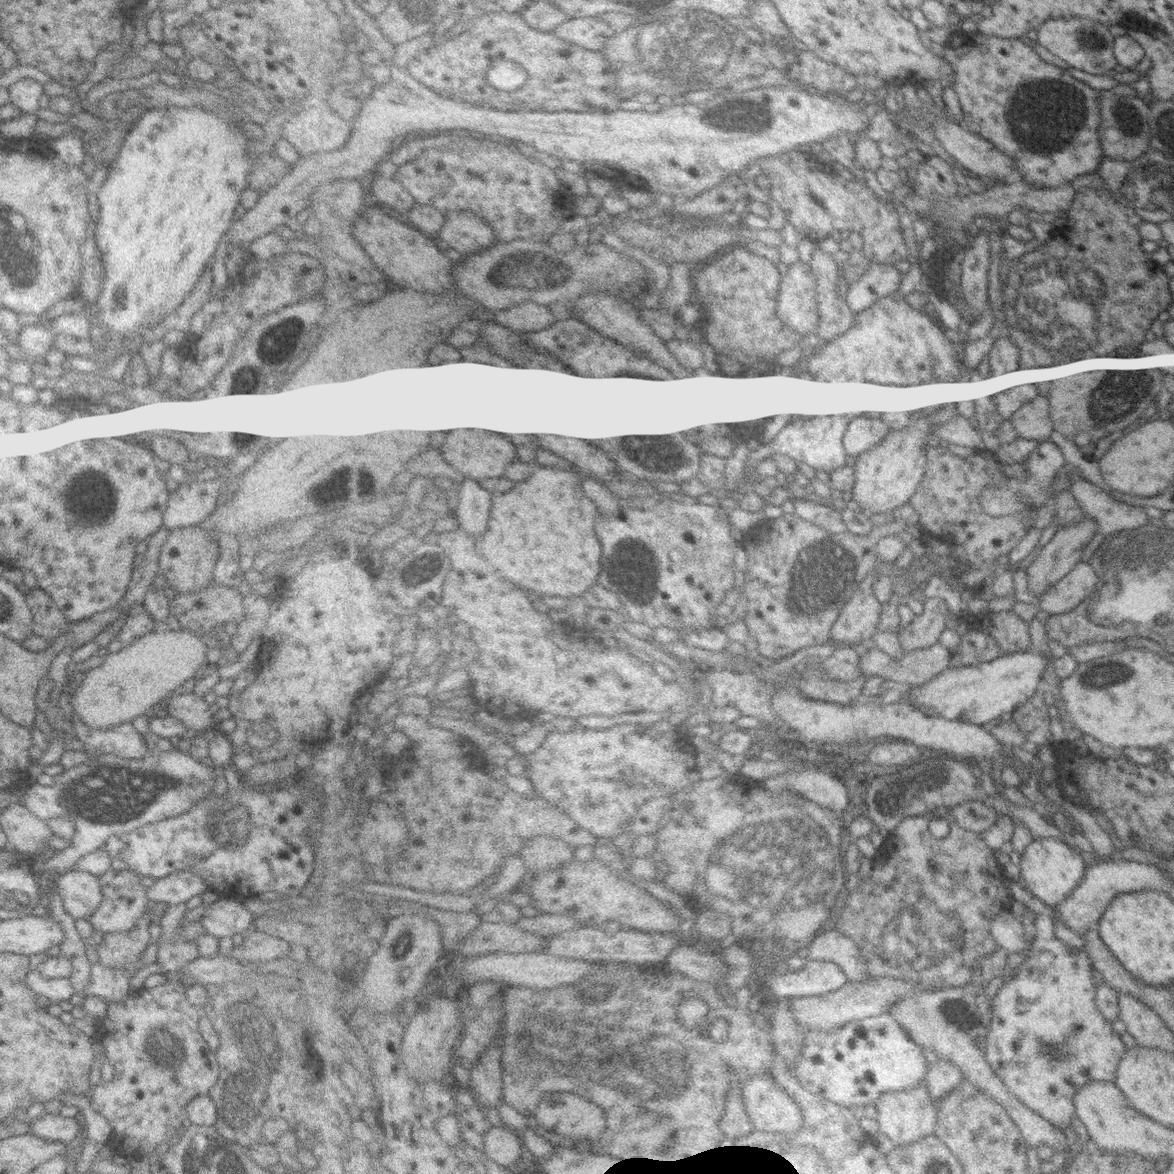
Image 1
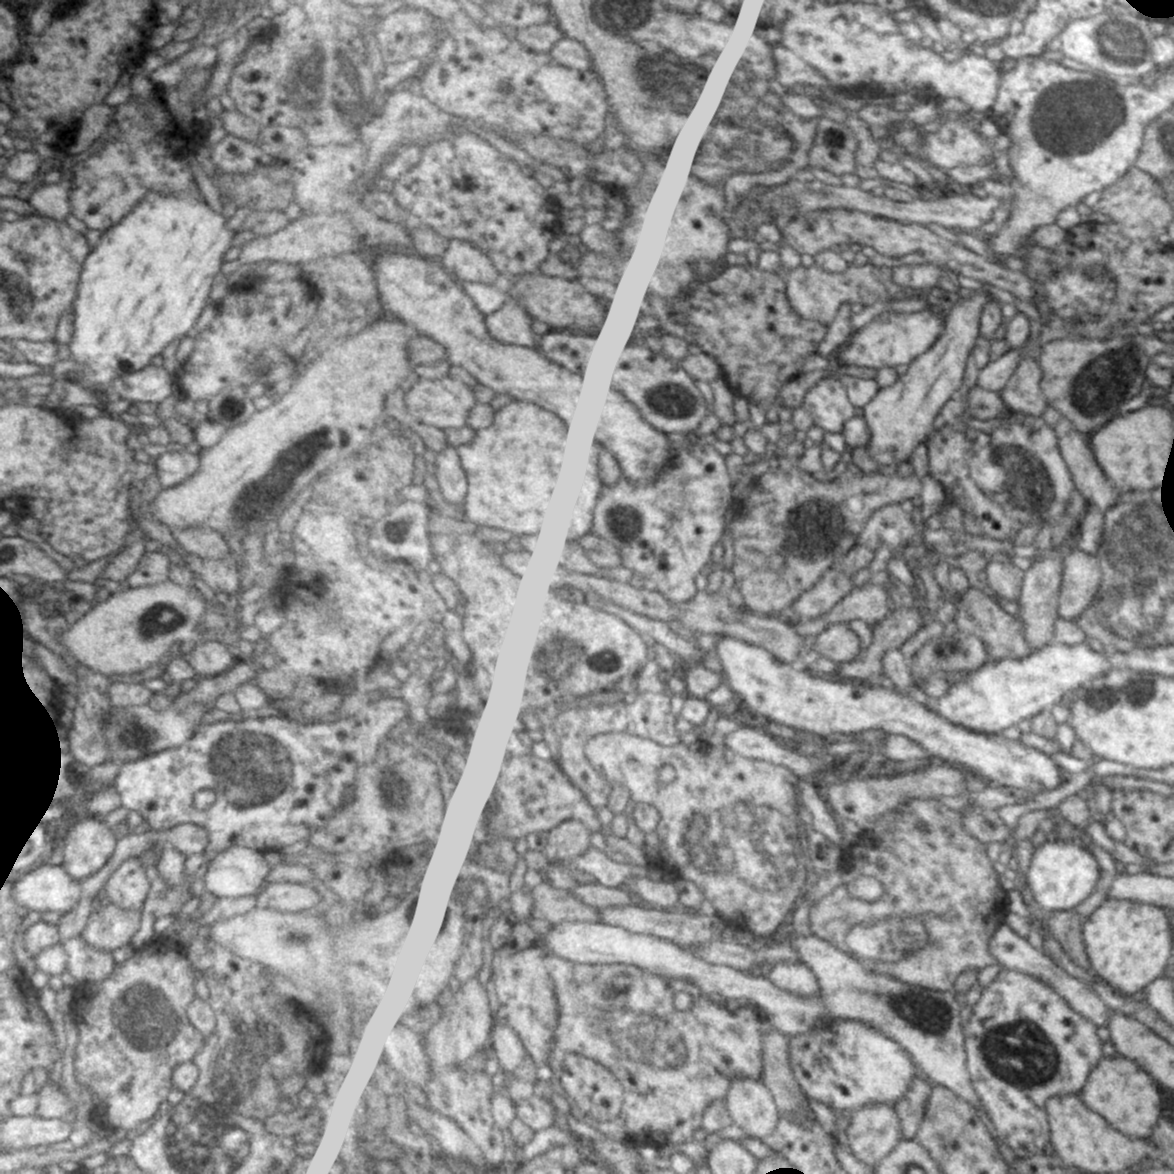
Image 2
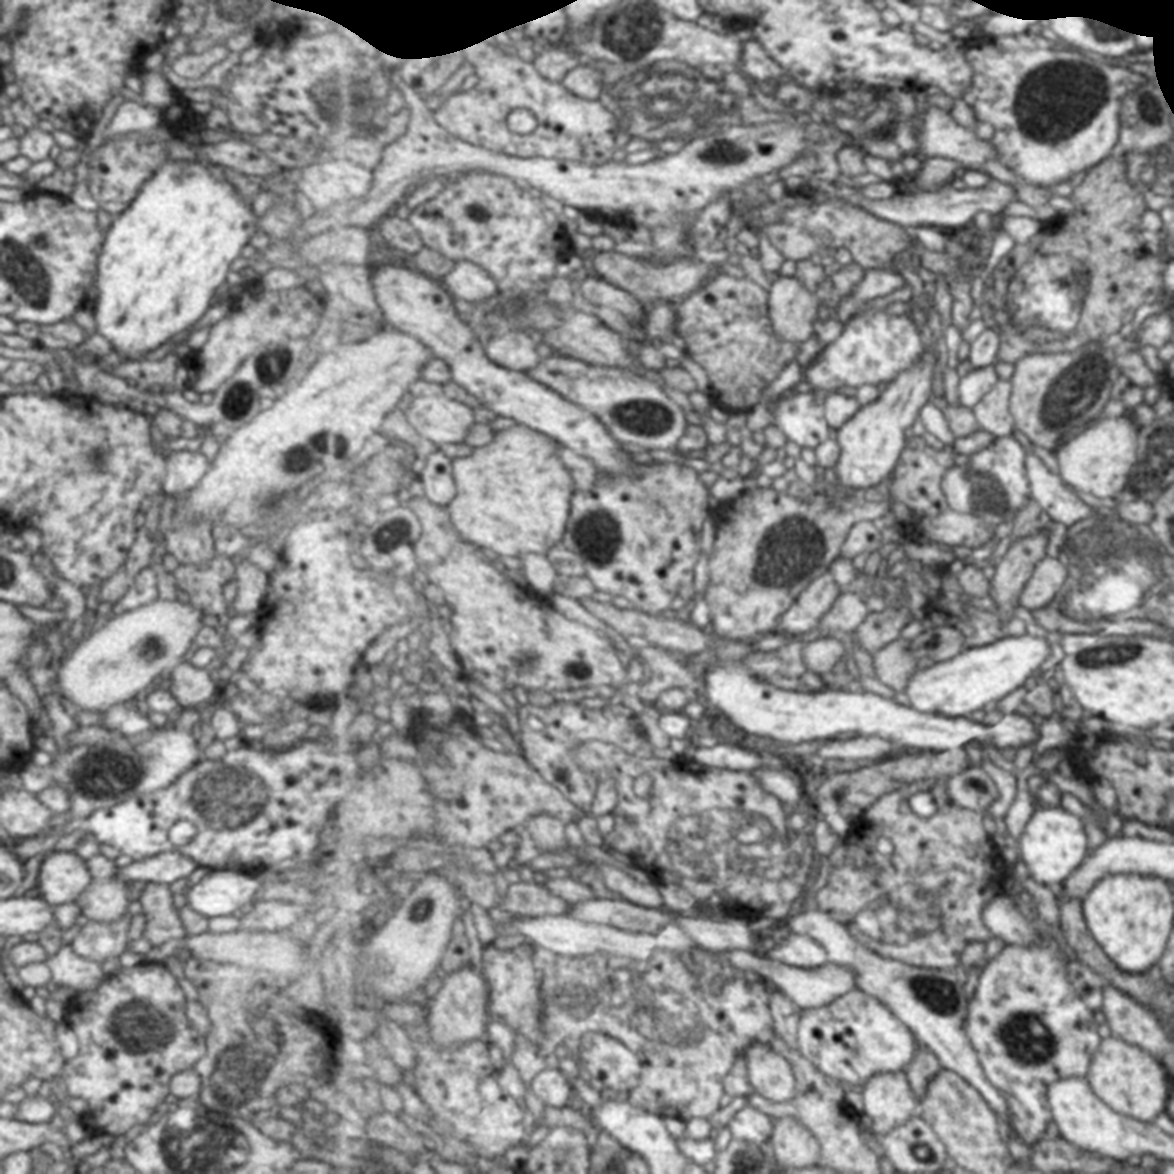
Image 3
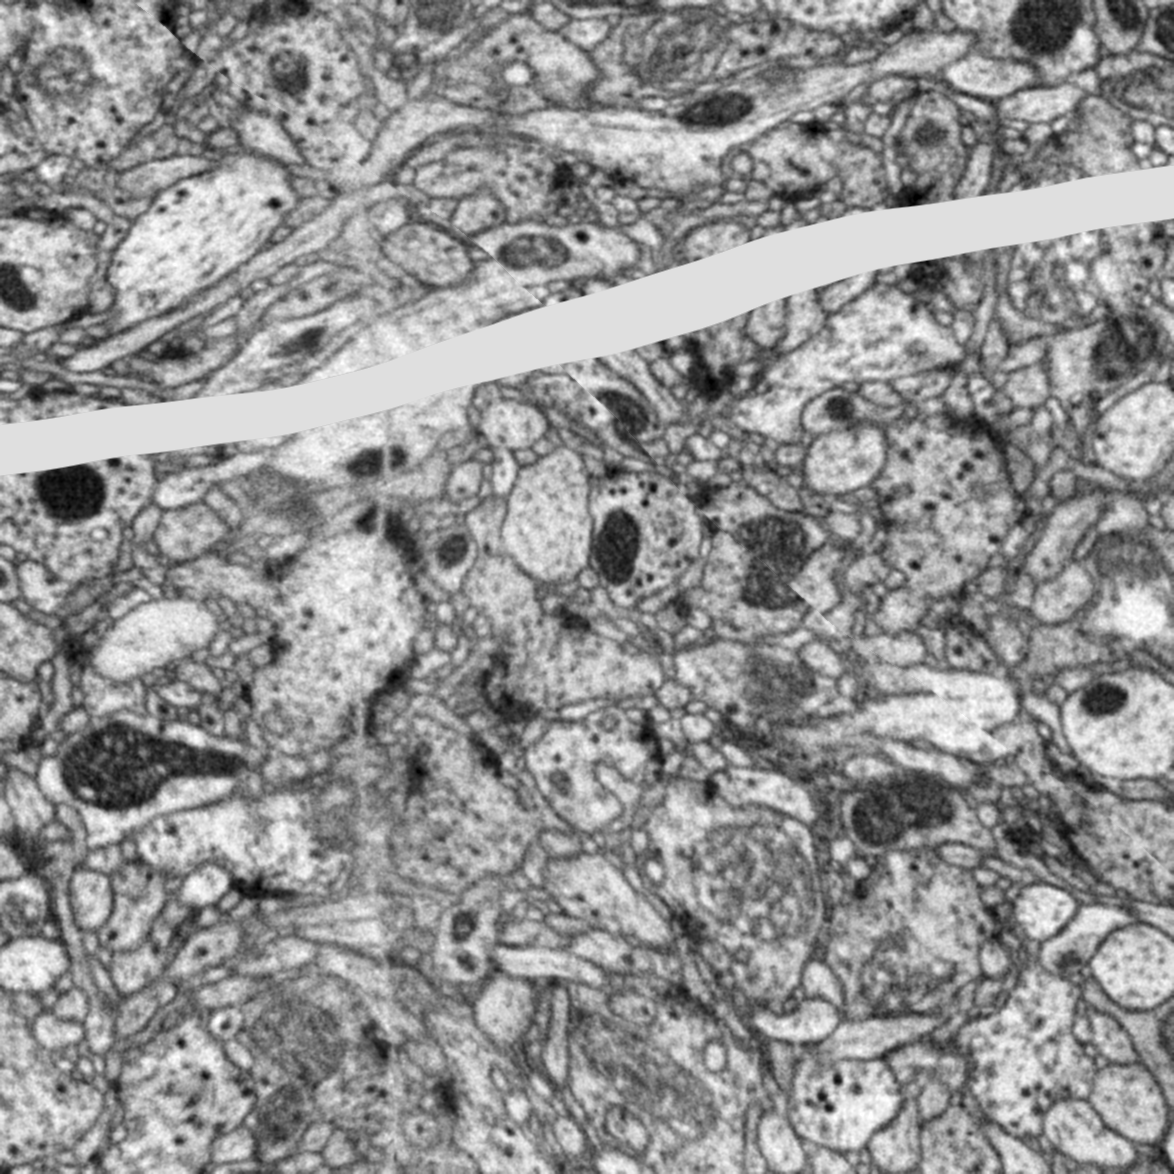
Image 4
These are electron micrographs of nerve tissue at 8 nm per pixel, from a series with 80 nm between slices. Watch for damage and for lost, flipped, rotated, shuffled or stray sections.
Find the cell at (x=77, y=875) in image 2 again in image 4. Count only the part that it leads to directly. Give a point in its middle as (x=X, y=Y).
(x=91, y=898)

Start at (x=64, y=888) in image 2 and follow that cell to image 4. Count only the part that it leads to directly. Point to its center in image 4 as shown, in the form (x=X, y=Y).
(x=26, y=965)

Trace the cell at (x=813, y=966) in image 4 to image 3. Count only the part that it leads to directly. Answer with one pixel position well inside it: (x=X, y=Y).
(x=934, y=1003)

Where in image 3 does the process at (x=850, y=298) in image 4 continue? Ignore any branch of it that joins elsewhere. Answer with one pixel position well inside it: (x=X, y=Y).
(x=880, y=283)

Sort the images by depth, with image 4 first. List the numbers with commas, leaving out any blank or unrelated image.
4, 1, 3, 2

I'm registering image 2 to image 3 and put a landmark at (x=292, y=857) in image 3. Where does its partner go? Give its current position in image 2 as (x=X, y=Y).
(x=305, y=840)

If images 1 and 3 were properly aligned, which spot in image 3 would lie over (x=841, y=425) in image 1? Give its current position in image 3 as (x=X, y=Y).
(x=826, y=403)

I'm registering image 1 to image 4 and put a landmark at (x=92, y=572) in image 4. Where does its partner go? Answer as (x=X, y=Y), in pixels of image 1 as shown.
(x=98, y=602)

